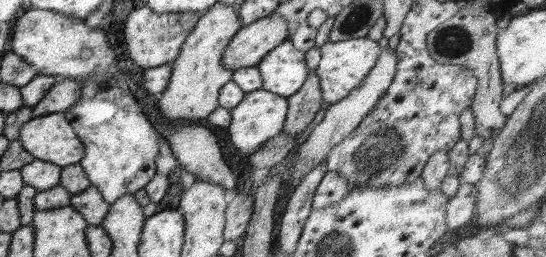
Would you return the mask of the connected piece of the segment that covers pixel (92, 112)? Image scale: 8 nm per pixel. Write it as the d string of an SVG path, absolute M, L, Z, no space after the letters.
M93 72L80 83L83 87L81 97L77 103L66 109L64 116L85 146L85 155L78 164L84 169L87 179L101 192L105 203L111 205L122 195L134 194L135 191L144 189L157 173L155 158L159 153L159 133L149 121L147 111L143 111L141 103L131 95L127 87L128 81L122 77L111 76L105 72Z

